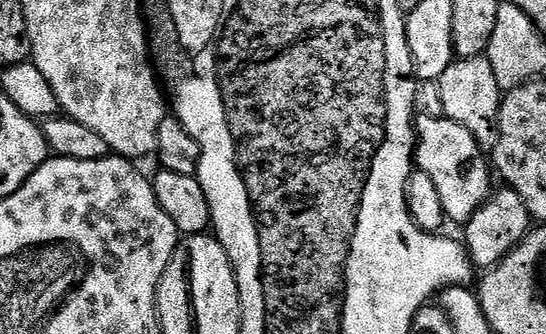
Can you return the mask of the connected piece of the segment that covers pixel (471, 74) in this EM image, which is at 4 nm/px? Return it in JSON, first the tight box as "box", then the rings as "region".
{"box":[436,56,503,149],"region":[[[466,56],[454,59],[452,64],[443,70],[441,79],[436,81],[437,96],[441,99],[444,119],[454,120],[463,126],[482,149],[492,149],[497,143],[497,115],[501,109],[503,90],[491,70],[491,62],[485,56]]]}

